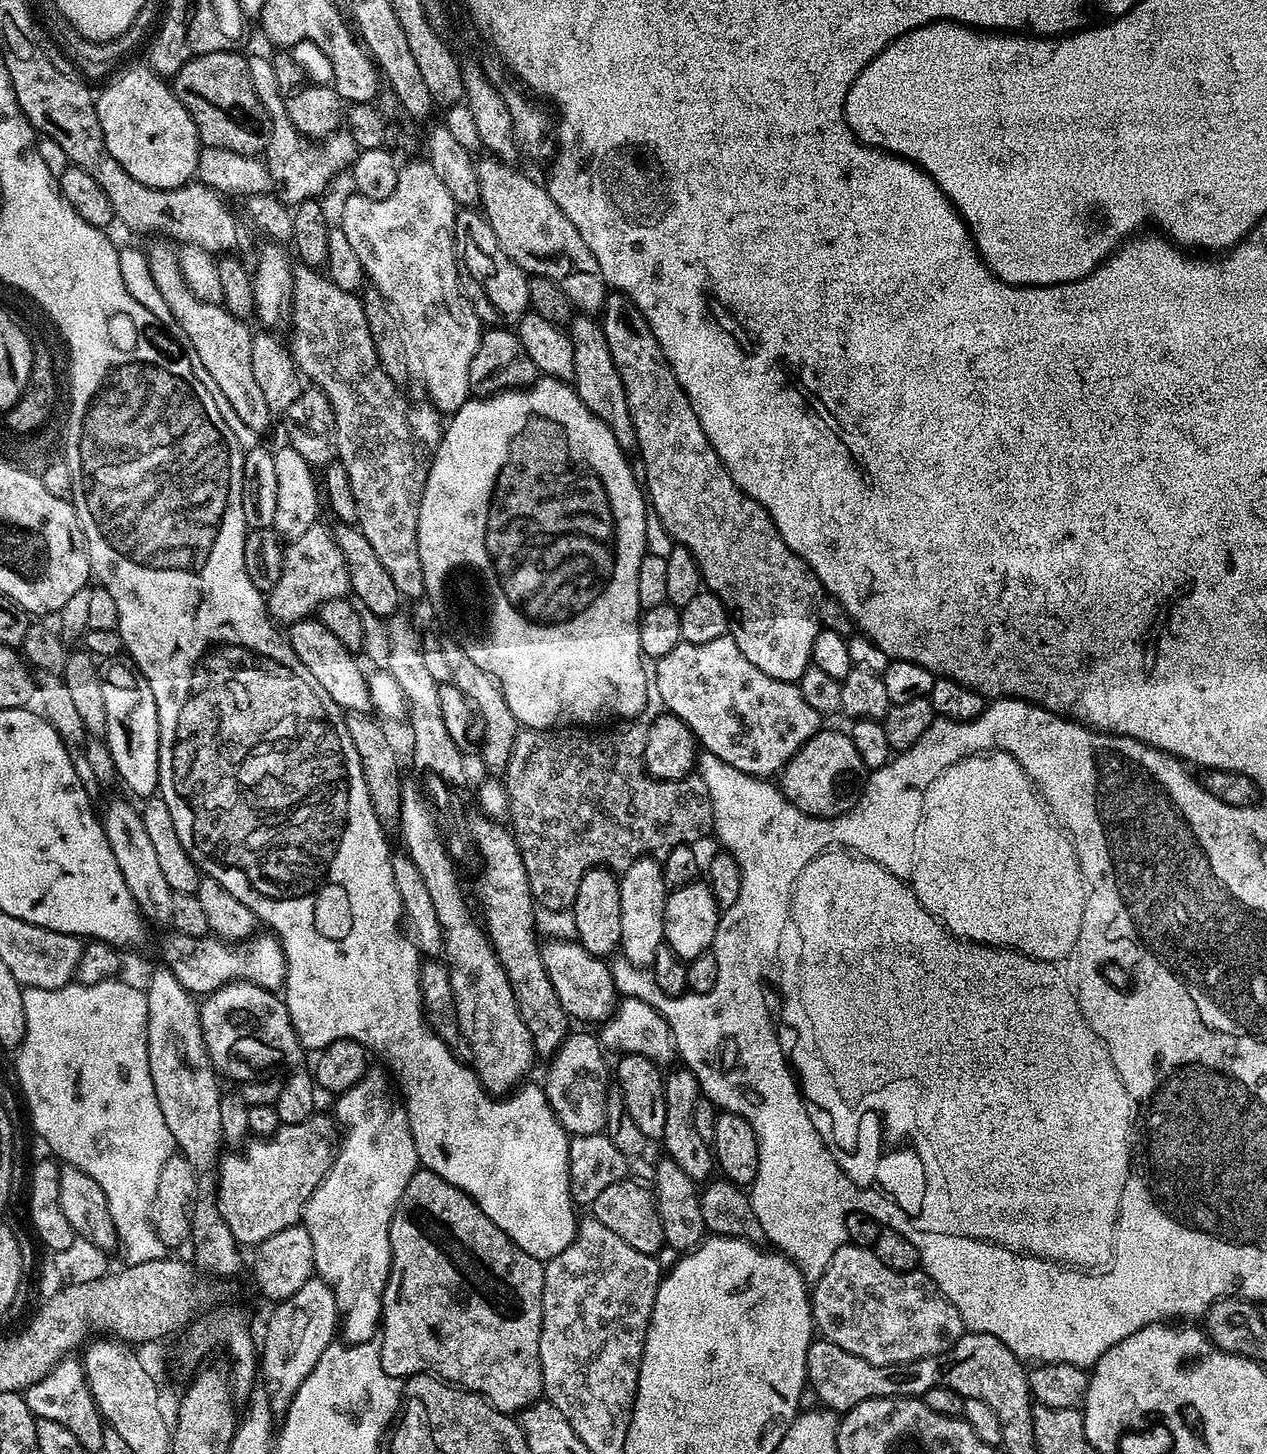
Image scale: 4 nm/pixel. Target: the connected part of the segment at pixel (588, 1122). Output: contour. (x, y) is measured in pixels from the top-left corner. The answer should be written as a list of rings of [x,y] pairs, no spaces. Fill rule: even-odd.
[[[569,1031],[556,1055],[547,1061],[548,1073],[542,1087],[550,1110],[564,1131],[572,1136],[604,1131],[606,1098],[610,1087],[610,1068],[604,1065],[605,1049],[595,1035],[588,1032]]]

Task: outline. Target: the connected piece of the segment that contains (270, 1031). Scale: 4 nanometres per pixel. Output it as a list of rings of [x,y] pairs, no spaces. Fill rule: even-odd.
[[[247,981],[223,984],[217,992],[207,993],[200,1004],[200,1021],[217,1073],[235,1082],[253,1079],[252,1068],[272,1068],[302,1048],[283,999],[275,991]]]

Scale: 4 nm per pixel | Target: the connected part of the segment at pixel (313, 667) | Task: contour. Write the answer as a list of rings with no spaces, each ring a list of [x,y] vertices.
[[[319,619],[299,620],[287,629],[286,639],[294,654],[302,658],[302,666],[306,666],[310,674],[314,674],[314,678],[322,682],[322,690],[326,690],[326,694],[334,698],[341,710],[345,713],[368,712],[372,708],[372,699],[368,693],[368,677],[365,669],[360,669],[361,661],[349,652],[346,646],[342,646],[342,642],[338,642],[338,638],[330,634],[330,630],[323,628]]]

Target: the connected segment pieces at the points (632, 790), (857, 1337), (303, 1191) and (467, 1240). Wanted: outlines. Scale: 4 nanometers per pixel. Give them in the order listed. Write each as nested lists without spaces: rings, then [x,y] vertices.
[[[524,728],[514,738],[514,750],[510,754],[510,762],[502,774],[504,789],[508,792],[508,816],[510,831],[516,838],[516,845],[522,854],[522,862],[526,866],[526,878],[530,882],[533,901],[546,910],[563,912],[571,909],[574,898],[578,894],[578,882],[582,882],[582,874],[590,868],[606,868],[609,870],[623,870],[629,868],[635,860],[644,856],[663,858],[674,846],[679,844],[699,845],[704,835],[713,831],[712,819],[714,810],[710,802],[710,790],[706,790],[706,782],[698,774],[683,776],[681,780],[653,780],[647,775],[643,767],[624,768],[624,752],[620,748],[612,748],[608,740],[591,740],[584,730],[541,730],[538,728]]]
[[[846,1243],[837,1250],[822,1278],[810,1292],[812,1302],[812,1323],[825,1340],[842,1346],[858,1358],[866,1358],[874,1366],[894,1366],[914,1362],[918,1358],[941,1356],[957,1344],[966,1329],[954,1302],[950,1302],[938,1290],[938,1286],[922,1270],[899,1272],[890,1270],[871,1248],[859,1248]]]
[[[313,1114],[312,1116],[306,1118],[304,1121],[300,1121],[297,1124],[285,1124],[280,1129],[278,1129],[273,1136],[267,1138],[256,1138],[245,1147],[243,1150],[232,1150],[232,1152],[223,1157],[218,1164],[218,1173],[215,1177],[216,1182],[216,1205],[218,1210],[222,1214],[222,1218],[226,1222],[226,1226],[230,1230],[230,1234],[234,1234],[236,1243],[241,1246],[255,1246],[261,1244],[270,1238],[270,1234],[278,1234],[278,1230],[286,1230],[287,1228],[295,1228],[301,1223],[302,1217],[304,1215],[304,1203],[310,1198],[310,1194],[314,1194],[314,1190],[322,1182],[322,1178],[330,1170],[332,1165],[332,1159],[336,1157],[336,1150],[338,1147],[338,1124],[335,1119],[332,1120],[328,1116],[320,1116],[320,1114]]]
[[[418,1170],[410,1178],[402,1198],[392,1211],[390,1222],[390,1250],[392,1251],[392,1265],[388,1281],[384,1287],[384,1311],[382,1313],[382,1339],[380,1340],[380,1357],[382,1370],[386,1374],[407,1378],[421,1374],[435,1374],[445,1382],[451,1382],[469,1392],[483,1396],[489,1404],[493,1404],[500,1412],[519,1414],[524,1408],[544,1396],[544,1379],[540,1369],[540,1331],[542,1330],[542,1290],[544,1289],[544,1264],[536,1260],[526,1250],[509,1238],[505,1232],[498,1230],[486,1214],[461,1188],[450,1186],[438,1174],[427,1170]]]

